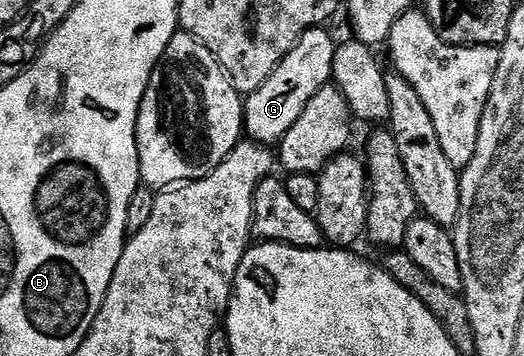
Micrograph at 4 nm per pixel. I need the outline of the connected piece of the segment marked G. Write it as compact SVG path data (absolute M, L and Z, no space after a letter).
M325 26L314 27L300 37L298 44L280 61L280 65L256 89L244 99L244 131L253 142L263 145L281 143L284 133L296 125L296 117L304 113L304 105L316 97L321 87L332 79L332 61L336 39L326 32Z

